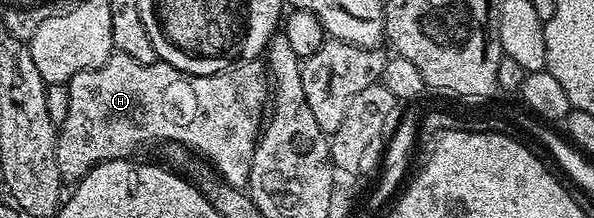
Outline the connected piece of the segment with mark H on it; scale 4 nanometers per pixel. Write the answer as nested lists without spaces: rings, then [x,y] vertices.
[[[115,53],[97,69],[76,73],[68,86],[68,117],[64,117],[58,127],[56,145],[59,176],[81,177],[97,163],[104,163],[107,159],[125,159],[134,153],[130,151],[145,143],[170,143],[197,153],[228,185],[245,188],[249,184],[252,157],[272,95],[265,62],[239,61],[215,75],[193,75],[161,61],[141,63]]]

